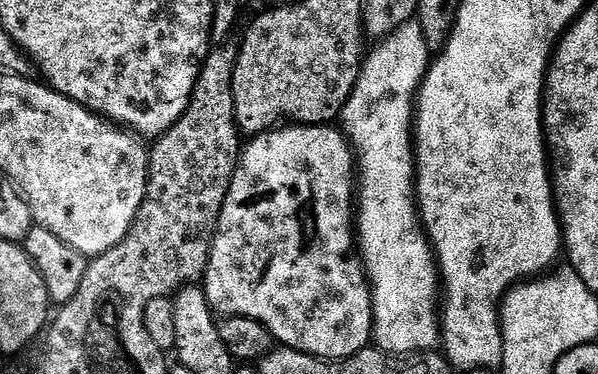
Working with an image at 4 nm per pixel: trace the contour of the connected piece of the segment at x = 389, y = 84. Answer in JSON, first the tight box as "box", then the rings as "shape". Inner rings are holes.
{"box":[340,19,440,356],"shape":[[[417,19],[409,20],[404,26],[400,26],[389,36],[381,37],[374,49],[369,49],[368,55],[362,62],[362,73],[358,76],[354,89],[348,102],[344,106],[340,117],[340,128],[347,140],[350,141],[351,149],[356,157],[356,248],[360,253],[360,263],[365,271],[369,287],[372,289],[374,301],[374,331],[372,340],[383,352],[392,352],[396,356],[406,356],[410,352],[425,352],[433,349],[440,340],[440,318],[436,313],[436,300],[434,298],[440,292],[440,273],[436,267],[436,257],[426,239],[422,223],[416,207],[414,195],[414,152],[412,149],[412,119],[416,111],[416,93],[426,76],[426,70],[432,63],[432,49],[426,45],[426,39]]]}

